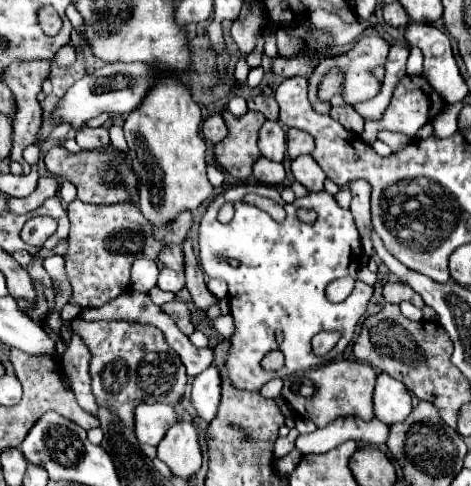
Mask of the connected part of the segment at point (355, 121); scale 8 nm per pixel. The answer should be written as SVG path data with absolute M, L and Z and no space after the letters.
M351 105L345 107L331 107L331 117L337 119L345 129L361 135L364 130L365 120Z

